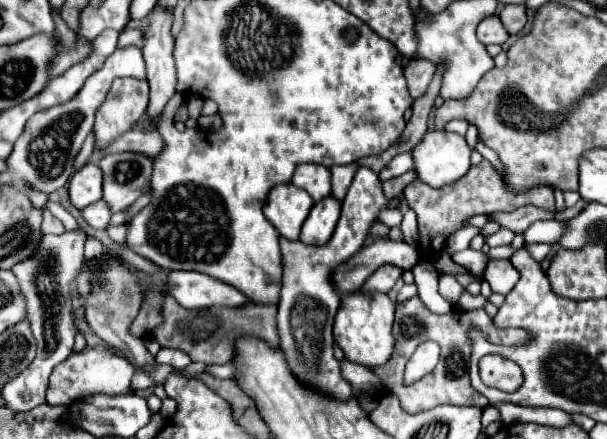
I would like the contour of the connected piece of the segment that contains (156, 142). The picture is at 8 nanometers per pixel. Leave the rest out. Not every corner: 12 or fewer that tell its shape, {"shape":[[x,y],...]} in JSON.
{"shape":[[133,129],[117,137],[105,155],[131,151],[159,155],[163,141],[157,131]]}

